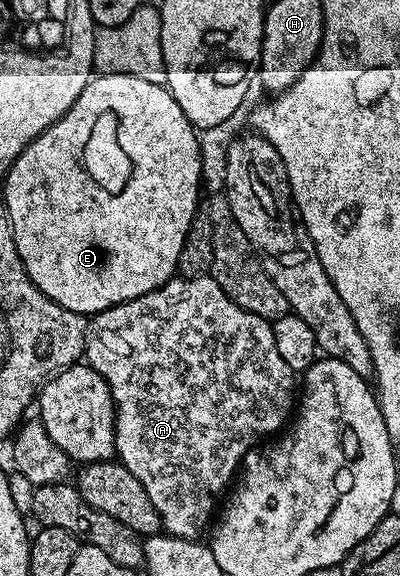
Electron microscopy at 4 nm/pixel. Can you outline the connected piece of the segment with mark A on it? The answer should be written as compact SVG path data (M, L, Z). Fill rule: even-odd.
M174 276L158 290L152 290L135 300L127 300L123 304L107 308L101 314L92 315L87 326L83 358L95 372L99 372L99 376L103 376L113 396L115 407L113 445L116 457L121 465L129 469L131 476L135 476L135 480L143 484L147 496L151 496L151 504L155 504L155 512L159 512L164 533L172 534L175 538L197 540L202 537L201 533L204 532L205 525L207 530L214 517L213 505L216 504L217 497L224 492L225 485L229 481L229 485L234 481L247 451L254 449L255 444L260 443L257 441L264 434L276 435L290 421L291 411L295 406L295 382L293 386L295 372L287 368L283 356L279 356L275 348L275 336L270 319L260 318L239 308L239 304L235 304L226 296L223 288L219 288L219 284L212 276L204 278Z

